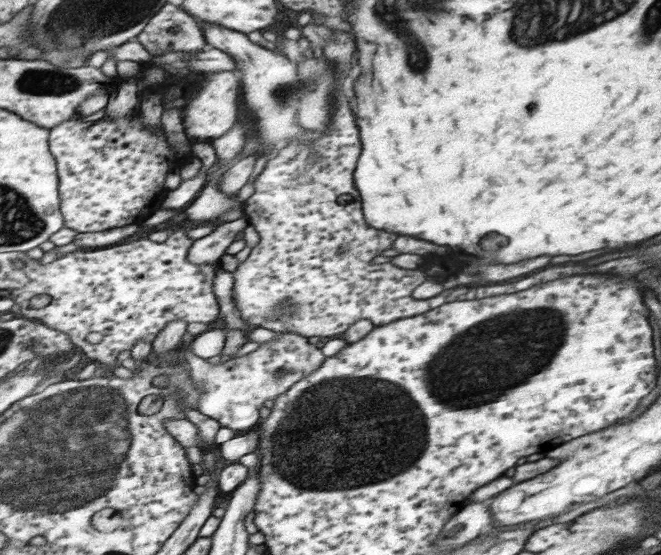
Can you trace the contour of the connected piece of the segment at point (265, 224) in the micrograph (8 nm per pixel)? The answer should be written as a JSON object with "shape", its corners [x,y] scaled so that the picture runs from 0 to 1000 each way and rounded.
{"shape":[[[504,58],[504,68],[492,76],[487,99],[504,114],[504,124],[513,132],[510,155],[504,173],[501,220],[483,252],[470,259],[440,256],[428,265],[419,281],[407,288],[399,306],[390,315],[384,332],[384,348],[368,368],[369,387],[378,405],[390,418],[393,436],[378,454],[374,468],[360,477],[352,490],[356,501],[354,542],[366,560],[366,573],[374,584],[413,595],[422,600],[445,598],[455,605],[525,605],[543,577],[558,577],[566,587],[596,582],[610,573],[637,568],[652,555],[661,555],[673,544],[688,541],[719,541],[734,533],[776,530],[794,523],[800,515],[840,505],[846,497],[858,497],[870,490],[870,479],[834,479],[797,501],[788,501],[776,512],[728,515],[728,519],[682,519],[667,530],[640,541],[625,539],[622,526],[634,515],[643,497],[629,485],[610,485],[590,470],[573,476],[573,456],[592,447],[604,423],[561,411],[548,389],[542,344],[536,339],[536,306],[543,270],[548,270],[546,247],[540,241],[540,227],[534,223],[534,209],[528,205],[525,180],[519,173],[522,144],[519,130],[528,126],[528,108],[534,97],[534,67],[531,58]]]}

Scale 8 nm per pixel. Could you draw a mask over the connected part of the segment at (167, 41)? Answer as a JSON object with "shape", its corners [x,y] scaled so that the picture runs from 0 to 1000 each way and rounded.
{"shape":[[[256,5],[251,11],[216,52],[207,68],[210,76],[230,97],[256,90],[297,94],[313,88],[316,79],[307,47],[274,14]]]}

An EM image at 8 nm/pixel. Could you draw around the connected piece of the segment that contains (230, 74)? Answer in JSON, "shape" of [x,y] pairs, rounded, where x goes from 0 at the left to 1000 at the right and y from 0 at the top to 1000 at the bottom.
{"shape":[[[328,128],[316,132],[313,148],[301,164],[295,164],[295,173],[275,211],[280,241],[293,259],[307,256],[325,256],[337,243],[343,241],[356,225],[362,209],[362,155],[363,139],[356,128]]]}

